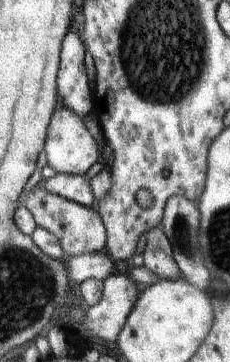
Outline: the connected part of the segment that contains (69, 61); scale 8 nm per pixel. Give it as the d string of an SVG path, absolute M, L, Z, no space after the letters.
M76 29L68 31L61 44L61 61L57 72L57 95L81 119L94 110L93 92L88 86L84 66L85 49Z

